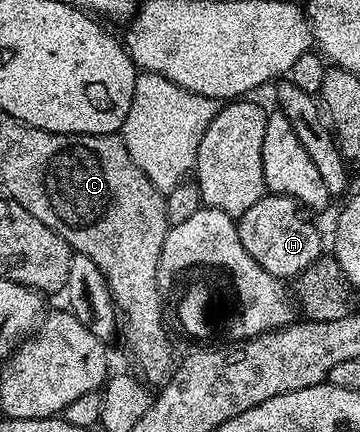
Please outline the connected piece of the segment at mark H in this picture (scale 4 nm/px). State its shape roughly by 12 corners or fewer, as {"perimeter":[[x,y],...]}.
{"perimeter":[[268,193],[237,220],[265,272],[294,280],[324,253],[308,211]]}

